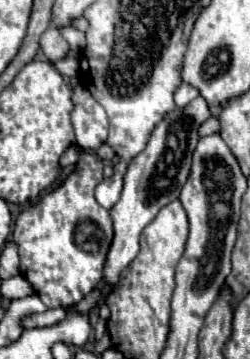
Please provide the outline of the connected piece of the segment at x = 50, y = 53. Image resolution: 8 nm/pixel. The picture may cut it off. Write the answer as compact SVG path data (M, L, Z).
M49 26L41 38L41 50L45 52L49 62L57 62L57 60L63 60L69 56L71 46L67 44L67 40L61 36L61 32L57 28Z

